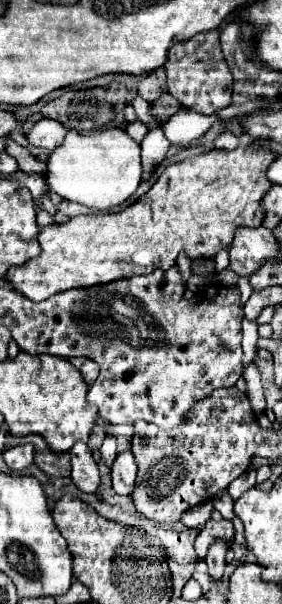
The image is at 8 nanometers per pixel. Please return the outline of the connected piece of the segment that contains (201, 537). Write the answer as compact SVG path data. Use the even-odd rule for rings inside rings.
M208 520L204 524L204 528L200 530L200 534L196 536L196 554L198 558L204 558L206 552L208 552L208 546L214 538L226 538L226 540L232 540L234 536L234 526L232 526L232 520Z

